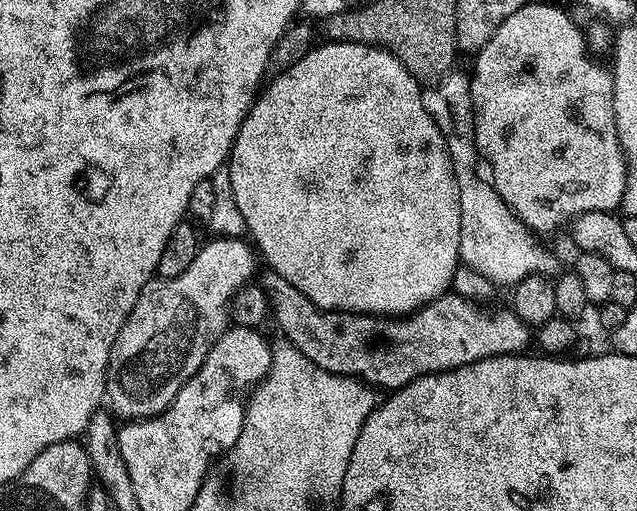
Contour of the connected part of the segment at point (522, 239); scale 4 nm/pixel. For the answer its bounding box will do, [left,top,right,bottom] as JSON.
[422,71,556,287]

